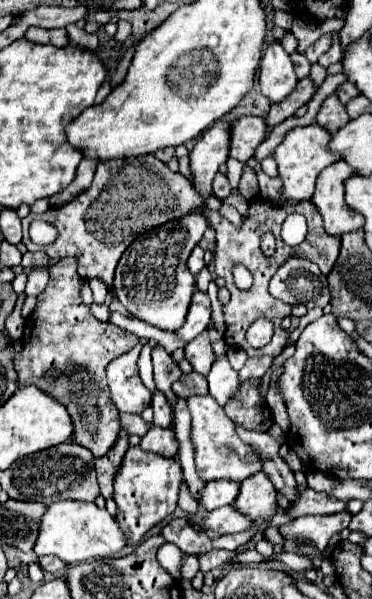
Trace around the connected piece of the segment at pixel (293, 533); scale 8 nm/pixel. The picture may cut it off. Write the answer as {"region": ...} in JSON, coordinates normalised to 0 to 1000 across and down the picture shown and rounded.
{"region":[[[917,853],[895,860],[841,860],[841,863],[798,863],[788,873],[750,880],[750,890],[766,900],[831,900],[858,920],[874,920],[884,900],[917,890],[944,870],[944,856]]]}

